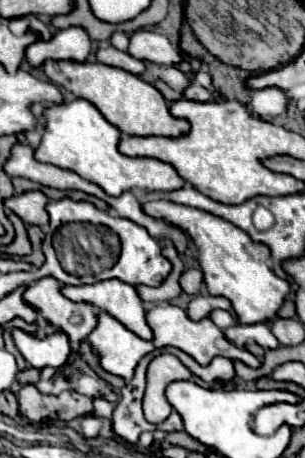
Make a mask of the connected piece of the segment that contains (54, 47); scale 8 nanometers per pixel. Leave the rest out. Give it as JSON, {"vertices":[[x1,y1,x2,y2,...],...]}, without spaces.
{"vertices":[[69,27,57,31,49,41,37,41,25,49,25,59,31,67,41,67,47,59,65,59,83,63,89,55,91,41,83,29]]}

